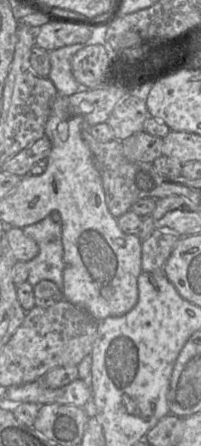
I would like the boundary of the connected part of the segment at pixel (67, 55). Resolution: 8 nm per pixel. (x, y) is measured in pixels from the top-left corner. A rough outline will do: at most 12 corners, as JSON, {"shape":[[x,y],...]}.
{"shape":[[86,44],[49,52],[50,73],[59,96],[80,91],[71,61]]}

